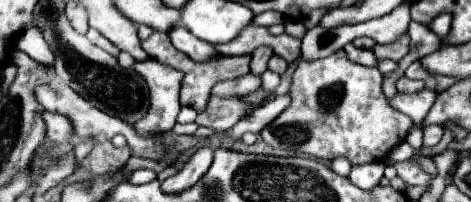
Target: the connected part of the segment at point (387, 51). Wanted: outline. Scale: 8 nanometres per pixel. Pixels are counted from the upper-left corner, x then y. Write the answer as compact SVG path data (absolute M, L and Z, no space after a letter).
M404 35L396 43L392 43L392 45L376 45L376 47L372 47L372 51L376 53L376 59L400 61L408 53L408 43L410 43L410 37Z

